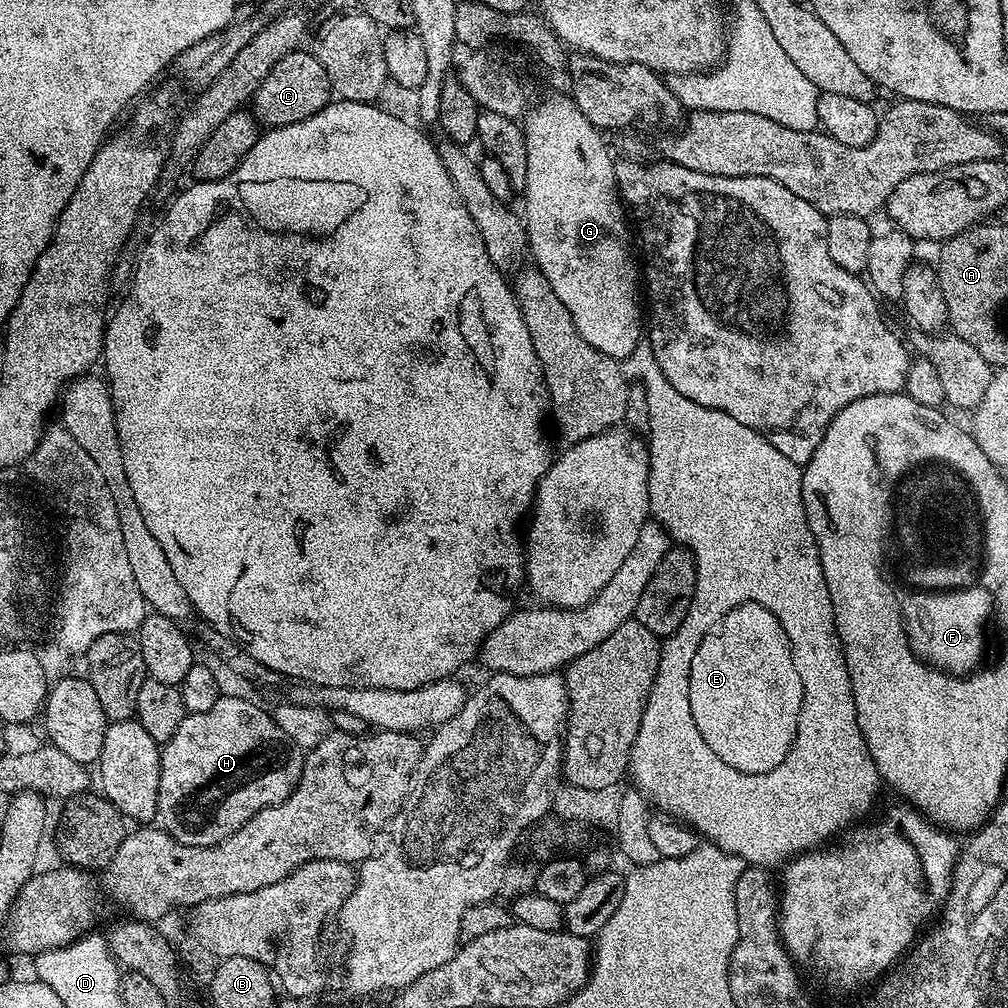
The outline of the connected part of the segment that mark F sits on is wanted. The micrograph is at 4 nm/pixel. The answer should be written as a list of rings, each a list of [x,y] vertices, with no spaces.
[[[981,584],[960,589],[912,592],[901,599],[901,620],[917,656],[949,675],[971,675],[977,671],[983,663],[984,626],[994,612],[992,595]]]

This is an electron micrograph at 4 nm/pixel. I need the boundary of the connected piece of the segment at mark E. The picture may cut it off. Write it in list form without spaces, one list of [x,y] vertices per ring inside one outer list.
[[[743,603],[742,606],[735,607],[734,610],[728,612],[724,618],[728,622],[736,622],[736,638],[710,638],[698,646],[690,670],[690,710],[698,732],[702,734],[702,738],[705,739],[710,750],[715,752],[722,762],[726,762],[728,766],[738,770],[739,773],[768,773],[785,760],[786,754],[789,753],[790,746],[796,737],[798,714],[801,712],[802,680],[796,670],[789,638],[787,638],[786,632],[782,629],[782,624],[778,622],[778,618],[775,618],[774,614],[770,613],[770,610],[760,603]]]

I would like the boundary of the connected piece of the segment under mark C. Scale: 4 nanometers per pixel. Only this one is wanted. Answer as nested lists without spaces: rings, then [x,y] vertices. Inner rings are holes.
[[[297,50],[286,54],[270,74],[258,86],[250,101],[250,111],[265,129],[281,128],[294,122],[302,122],[330,103],[330,89],[322,62],[311,51]]]

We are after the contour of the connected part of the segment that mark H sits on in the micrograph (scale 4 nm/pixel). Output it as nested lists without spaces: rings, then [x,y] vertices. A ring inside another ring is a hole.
[[[221,696],[218,702],[214,702],[214,707],[204,711],[203,714],[187,713],[182,726],[178,726],[178,730],[174,733],[174,738],[167,740],[161,747],[160,781],[158,782],[158,820],[164,831],[171,834],[178,842],[182,842],[186,846],[214,846],[215,844],[221,844],[223,840],[230,838],[230,834],[234,834],[239,828],[246,826],[246,822],[250,822],[250,818],[254,818],[256,812],[261,812],[278,802],[282,802],[294,790],[294,786],[302,774],[305,753],[288,740],[286,734],[279,729],[274,717],[267,711],[264,713],[257,704],[251,700]]]

